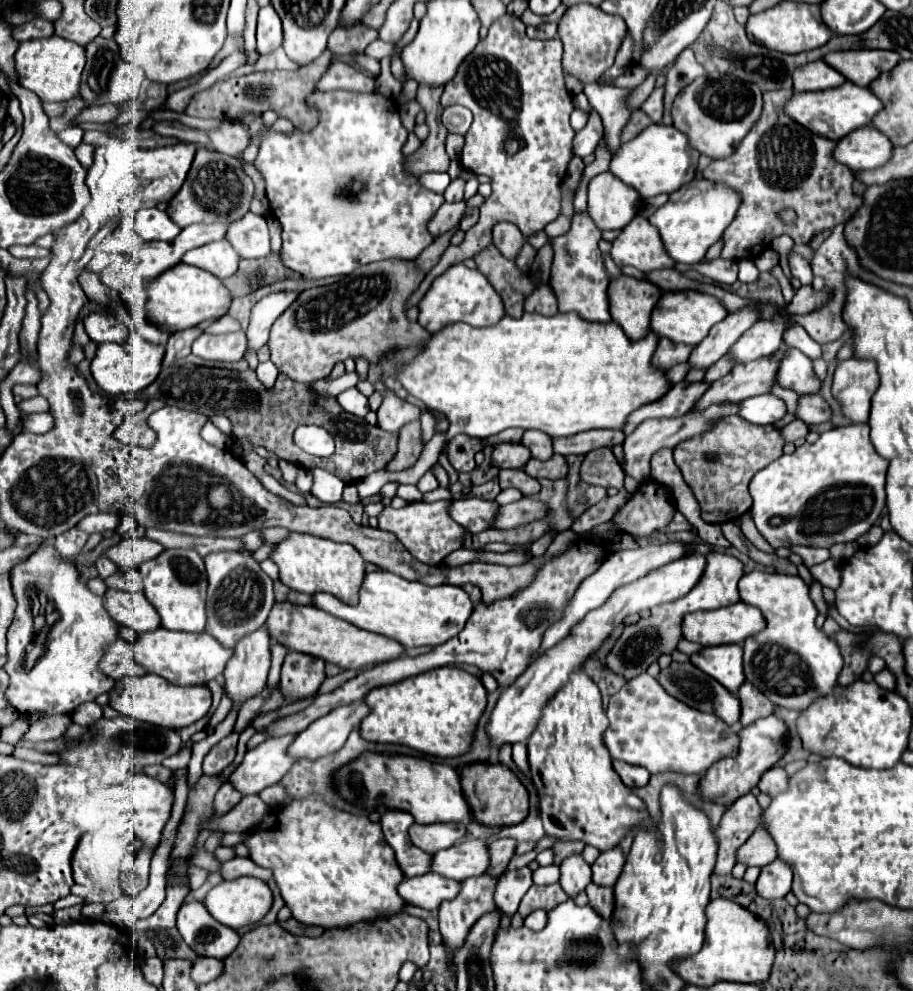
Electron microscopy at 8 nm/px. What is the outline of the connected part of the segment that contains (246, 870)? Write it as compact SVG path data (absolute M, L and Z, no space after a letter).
M240 856L224 862L220 874L222 874L224 880L234 880L234 878L240 878L240 876L256 876L256 878L268 882L272 878L272 870L262 868L262 866L254 864L250 858L240 858Z

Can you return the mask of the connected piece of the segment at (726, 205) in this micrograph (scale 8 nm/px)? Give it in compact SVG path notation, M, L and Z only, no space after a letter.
M694 178L684 184L680 190L672 192L668 202L658 208L650 224L660 230L666 252L682 264L698 264L702 262L708 248L720 240L722 232L730 226L740 206L740 194L722 182L710 182L706 178Z

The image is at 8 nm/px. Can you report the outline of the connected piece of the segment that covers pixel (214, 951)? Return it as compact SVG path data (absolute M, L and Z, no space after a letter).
M186 902L178 912L178 932L198 956L224 960L240 942L236 930L210 916L202 902Z

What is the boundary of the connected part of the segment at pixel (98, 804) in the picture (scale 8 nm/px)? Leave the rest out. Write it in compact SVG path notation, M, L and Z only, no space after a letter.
M134 774L124 784L112 786L108 790L98 790L96 794L90 794L82 800L72 802L64 814L64 820L72 822L74 826L78 826L82 830L98 830L106 824L118 826L120 830L132 828L134 834L146 846L152 848L160 840L162 830L164 830L166 822L170 820L172 804L174 804L174 792L170 790L170 786L166 786L164 782L160 782L156 778L150 778L146 774Z

